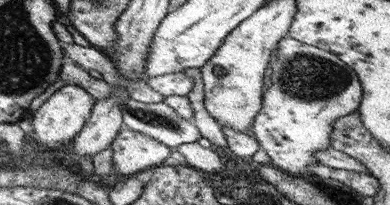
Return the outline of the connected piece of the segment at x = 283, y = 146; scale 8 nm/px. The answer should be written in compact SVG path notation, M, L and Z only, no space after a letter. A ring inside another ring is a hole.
M285 36L279 40L278 45L276 46L276 52L275 59L271 60L269 87L262 93L261 108L252 122L253 137L259 145L259 149L263 150L263 152L269 157L271 166L277 168L281 173L285 172L286 174L289 174L289 176L306 176L311 174L310 167L315 167L319 164L314 155L318 151L323 151L324 148L331 147L331 143L329 143L329 130L333 128L333 120L337 120L337 118L341 118L341 116L349 115L358 108L360 105L362 90L353 70L351 70L342 60L339 60L334 54L325 52L325 50L303 44L302 42Z

